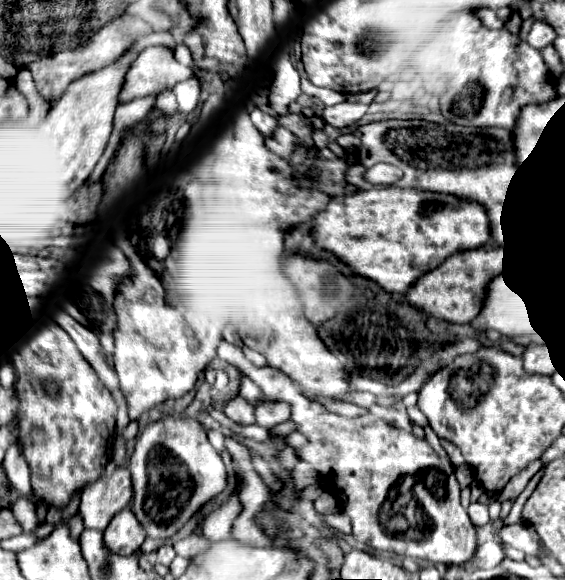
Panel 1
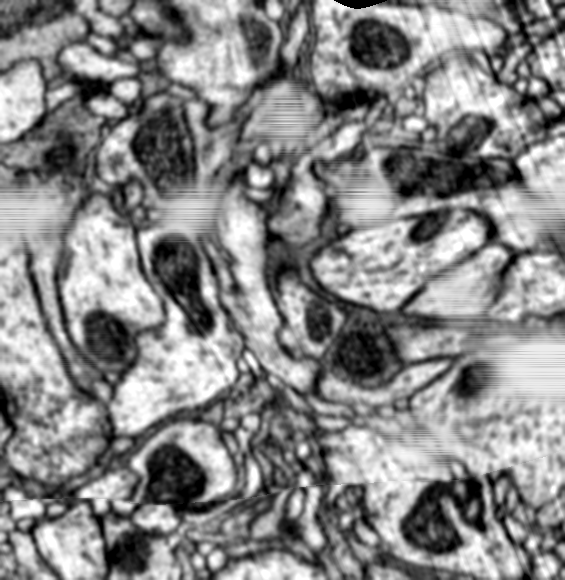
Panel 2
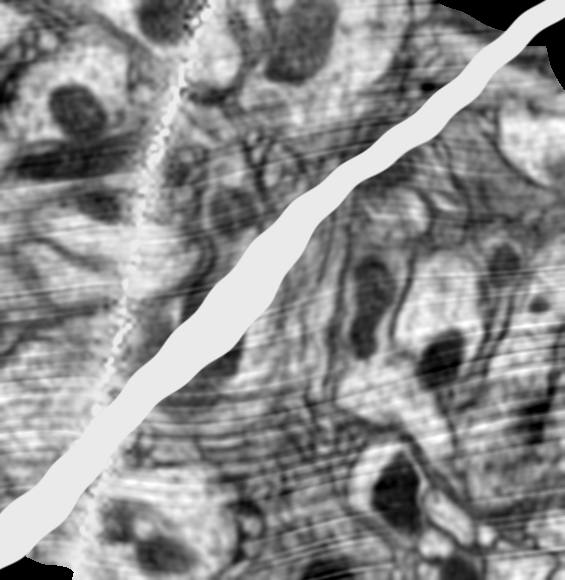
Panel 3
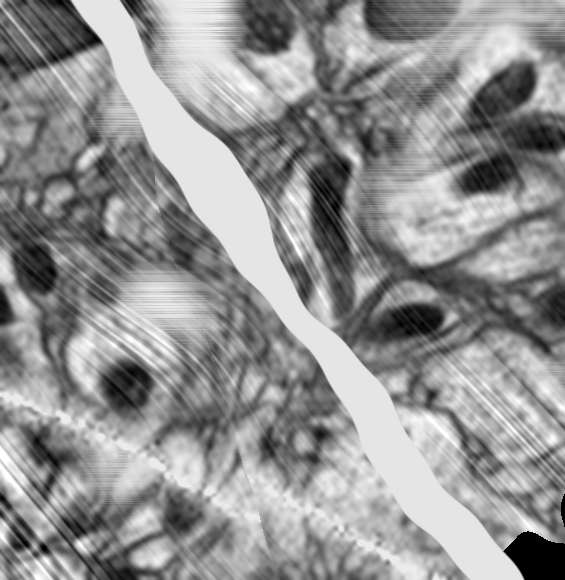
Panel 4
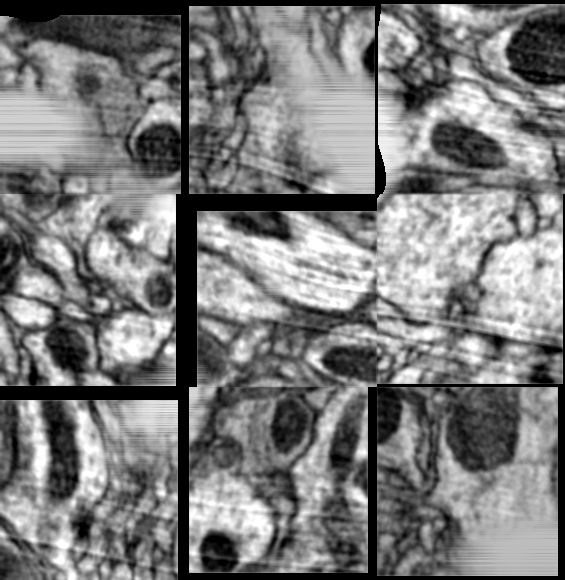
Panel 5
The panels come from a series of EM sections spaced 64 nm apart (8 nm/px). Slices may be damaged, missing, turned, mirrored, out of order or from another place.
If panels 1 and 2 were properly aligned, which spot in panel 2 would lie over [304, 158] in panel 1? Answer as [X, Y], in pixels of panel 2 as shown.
[293, 200]

